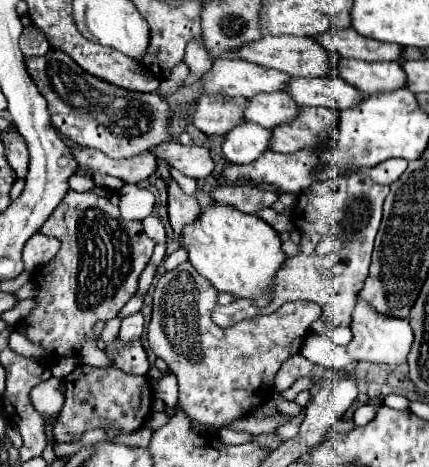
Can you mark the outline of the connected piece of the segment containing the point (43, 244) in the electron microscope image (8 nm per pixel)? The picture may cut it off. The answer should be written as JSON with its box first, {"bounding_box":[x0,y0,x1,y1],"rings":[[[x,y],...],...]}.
{"bounding_box":[22,232,60,272],"rings":[[[36,232],[24,246],[24,254],[22,254],[22,260],[24,260],[24,268],[26,272],[34,272],[38,270],[42,264],[48,264],[48,260],[52,260],[58,252],[60,244],[58,240],[42,234],[42,232]]]}

